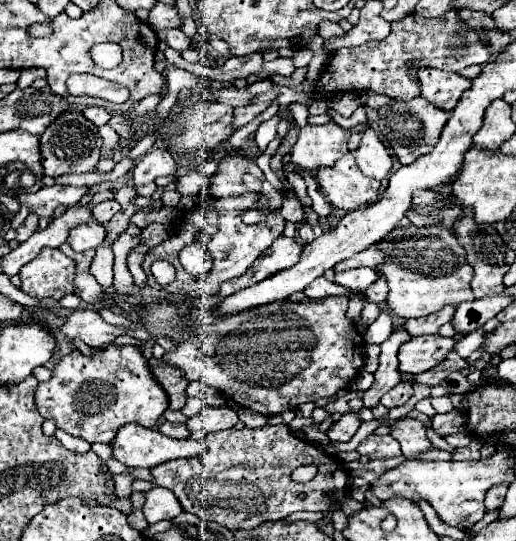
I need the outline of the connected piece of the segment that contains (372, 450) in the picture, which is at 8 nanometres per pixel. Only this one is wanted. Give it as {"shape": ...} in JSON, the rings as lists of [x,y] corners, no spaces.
{"shape":[[[370,434],[360,446],[358,446],[358,452],[362,456],[368,456],[370,460],[382,459],[382,458],[396,458],[400,456],[400,445],[390,434],[379,436],[376,434]]]}

